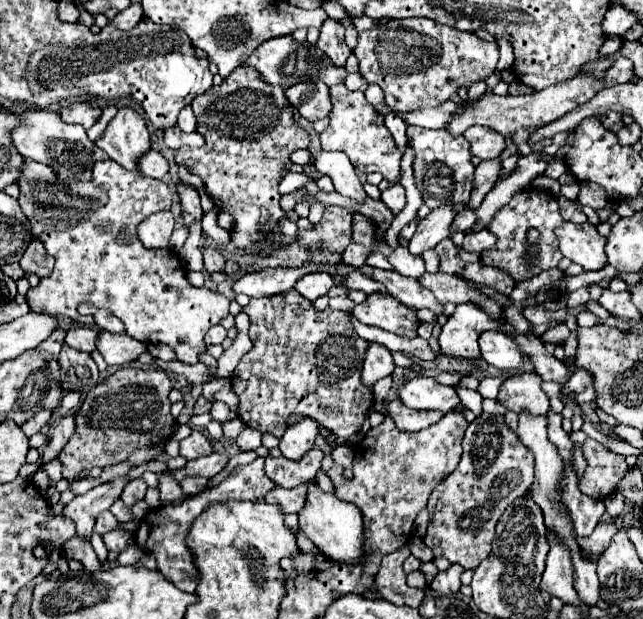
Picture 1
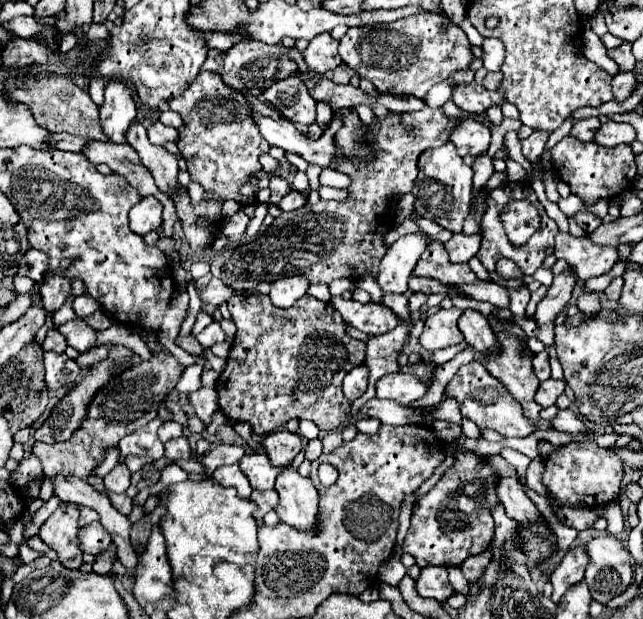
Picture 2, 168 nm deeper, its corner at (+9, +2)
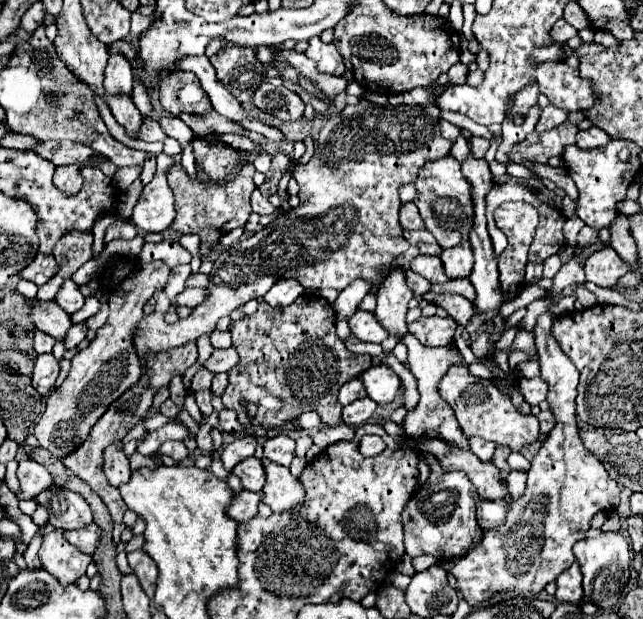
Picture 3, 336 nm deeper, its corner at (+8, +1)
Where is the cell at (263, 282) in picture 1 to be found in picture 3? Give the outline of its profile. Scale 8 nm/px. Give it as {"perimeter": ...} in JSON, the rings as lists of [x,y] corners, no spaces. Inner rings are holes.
{"perimeter":[[[184,289],[178,297],[176,297],[176,307],[198,307],[202,303],[202,297],[206,297],[206,289]]]}

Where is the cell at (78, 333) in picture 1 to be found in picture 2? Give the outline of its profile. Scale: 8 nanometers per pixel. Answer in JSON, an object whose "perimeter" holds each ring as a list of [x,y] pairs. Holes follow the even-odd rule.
{"perimeter":[[[49,330],[47,338],[43,342],[45,350],[55,350],[55,352],[65,352],[67,348],[67,338],[59,330]]]}

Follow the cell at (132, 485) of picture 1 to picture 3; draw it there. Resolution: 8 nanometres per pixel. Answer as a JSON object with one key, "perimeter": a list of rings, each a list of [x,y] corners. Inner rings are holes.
{"perimeter":[[[114,441],[104,449],[104,473],[114,487],[130,479],[130,465],[122,451],[122,441]]]}

